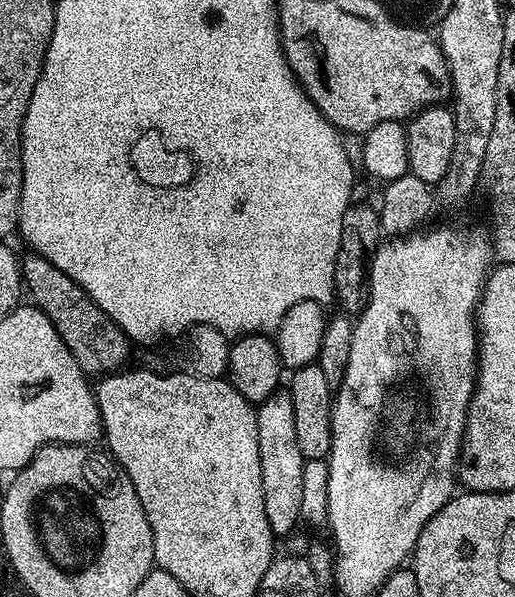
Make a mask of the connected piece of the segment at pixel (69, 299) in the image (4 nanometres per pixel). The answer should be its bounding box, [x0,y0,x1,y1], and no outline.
[20,254,131,378]

